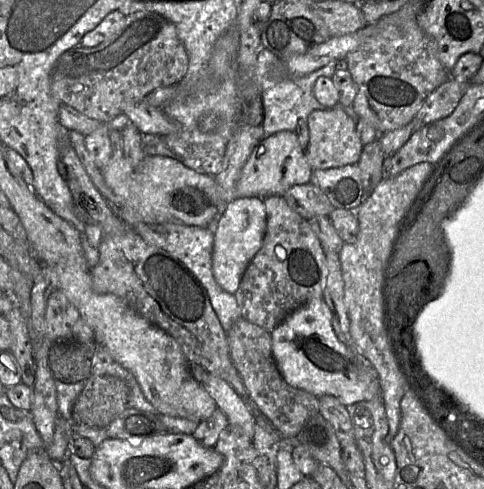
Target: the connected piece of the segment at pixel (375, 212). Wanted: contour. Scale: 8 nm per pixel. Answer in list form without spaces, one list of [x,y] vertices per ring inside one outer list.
[[[422,162],[395,177],[384,178],[354,211],[359,222],[356,241],[344,243],[338,254],[344,284],[343,301],[350,322],[349,333],[356,349],[371,362],[378,373],[380,396],[389,427],[387,440],[392,440],[399,429],[400,402],[408,391],[408,384],[399,370],[384,326],[385,271],[404,218],[432,169],[432,164]]]

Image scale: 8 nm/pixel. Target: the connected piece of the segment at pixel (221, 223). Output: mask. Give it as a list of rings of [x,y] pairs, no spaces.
[[[243,197],[231,201],[216,221],[212,268],[218,285],[228,293],[235,294],[243,274],[260,250],[267,228],[264,200],[259,197]]]

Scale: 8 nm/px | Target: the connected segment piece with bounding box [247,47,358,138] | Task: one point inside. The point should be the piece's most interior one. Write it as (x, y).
(287, 100)

